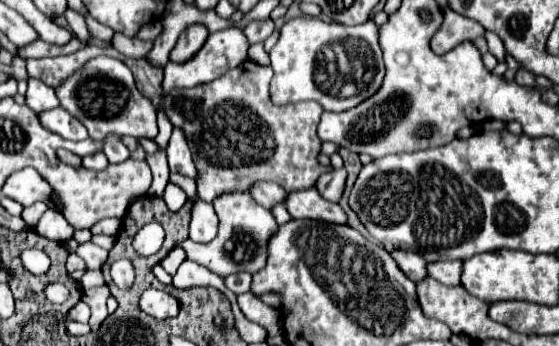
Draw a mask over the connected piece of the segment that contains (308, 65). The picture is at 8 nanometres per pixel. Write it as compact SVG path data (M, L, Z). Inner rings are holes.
M315 17L291 19L281 27L281 37L279 37L277 45L271 49L269 57L271 57L271 67L275 71L275 75L271 79L271 101L275 105L289 105L289 103L313 99L325 111L347 111L347 109L353 109L355 105L359 105L361 101L365 101L367 97L371 97L373 93L377 93L377 89L379 89L379 85L383 81L383 75L385 75L381 47L377 43L377 25L373 21L367 21L363 25L347 27L347 25L339 25L339 23L325 23L325 21L319 21ZM347 37L367 41L367 45L373 51L377 73L375 73L373 81L367 85L367 89L363 89L361 93L345 99L345 97L331 95L331 89L325 87L327 85L325 79L329 79L329 69L317 69L317 53L321 51L323 45L333 43L333 41L341 41L341 39L347 39Z

